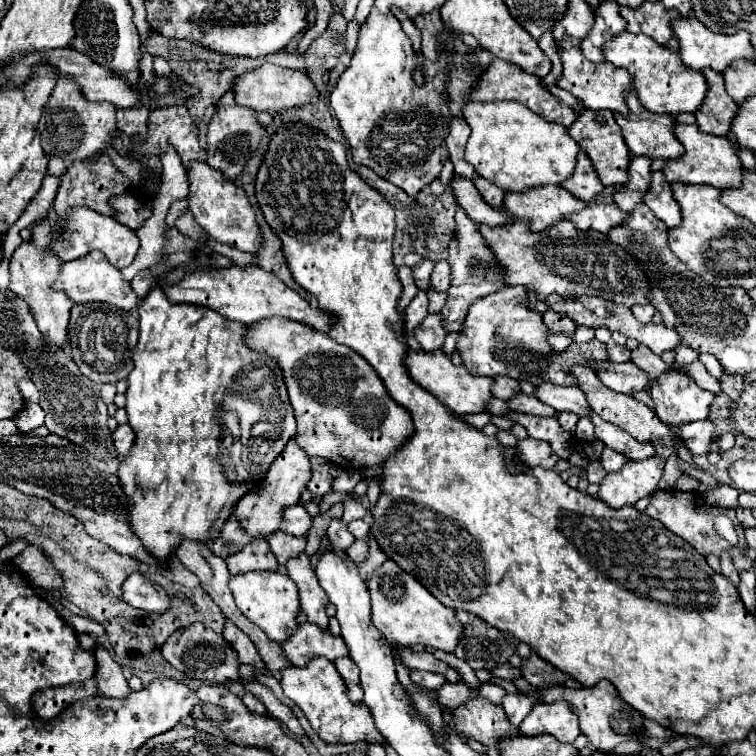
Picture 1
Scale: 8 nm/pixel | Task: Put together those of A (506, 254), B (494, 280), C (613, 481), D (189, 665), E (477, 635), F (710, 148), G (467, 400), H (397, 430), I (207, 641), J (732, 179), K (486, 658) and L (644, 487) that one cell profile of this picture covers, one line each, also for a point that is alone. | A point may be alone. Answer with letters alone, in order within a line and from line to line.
A
B
C L
D I
E K
F J
G
H

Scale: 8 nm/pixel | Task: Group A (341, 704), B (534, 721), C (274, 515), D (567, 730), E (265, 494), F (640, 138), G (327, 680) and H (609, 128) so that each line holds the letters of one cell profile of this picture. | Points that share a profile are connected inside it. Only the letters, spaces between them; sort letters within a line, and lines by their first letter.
A G
B D
C E
F
H

